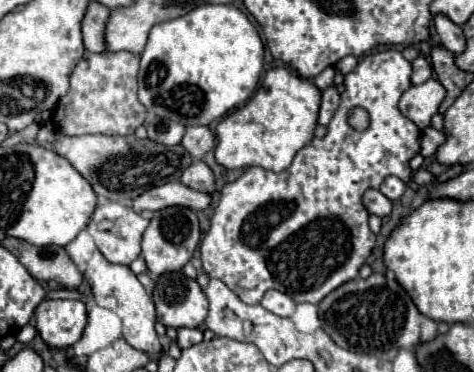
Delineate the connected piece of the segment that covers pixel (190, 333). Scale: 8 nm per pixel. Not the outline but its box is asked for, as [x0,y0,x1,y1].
[176,328,202,350]

